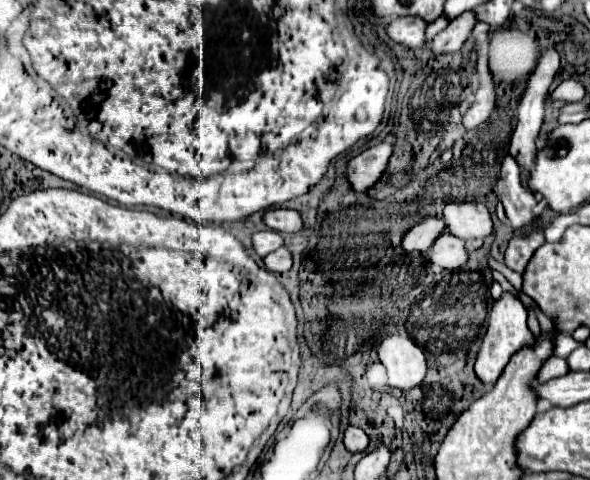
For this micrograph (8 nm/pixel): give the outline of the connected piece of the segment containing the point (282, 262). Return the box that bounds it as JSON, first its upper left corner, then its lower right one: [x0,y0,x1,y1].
[262,248,292,272]

